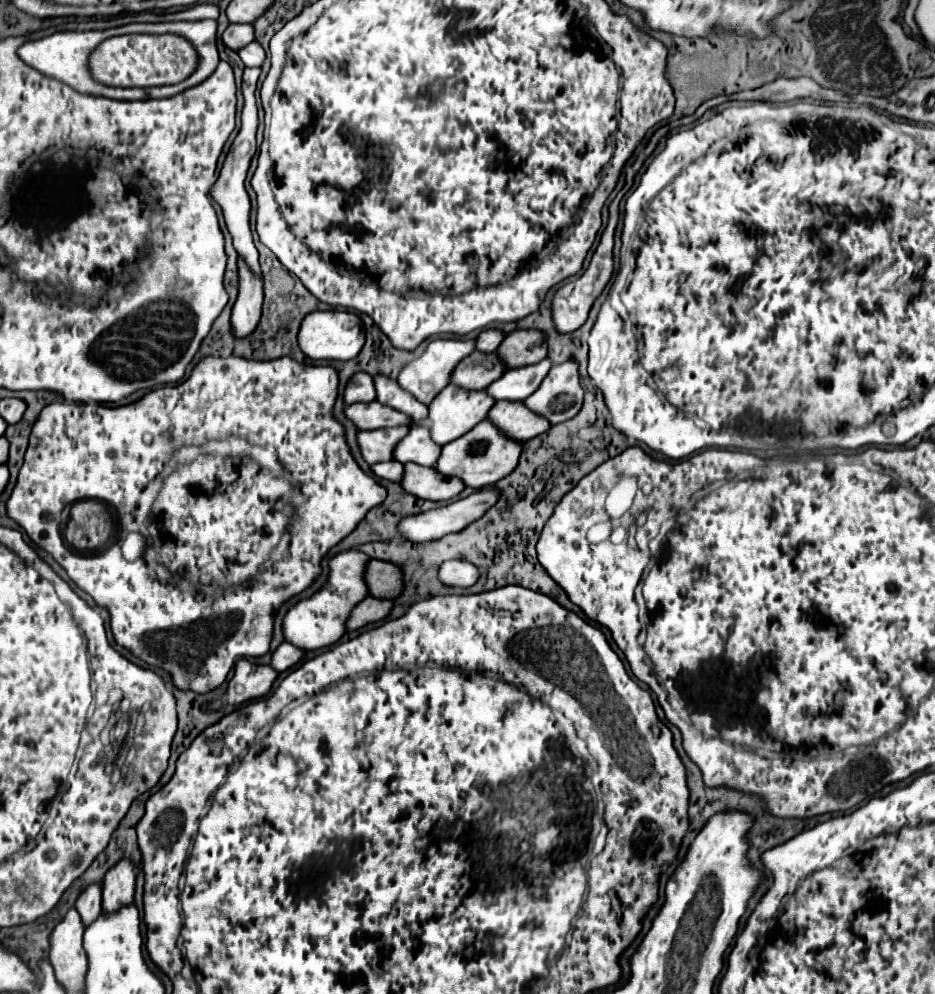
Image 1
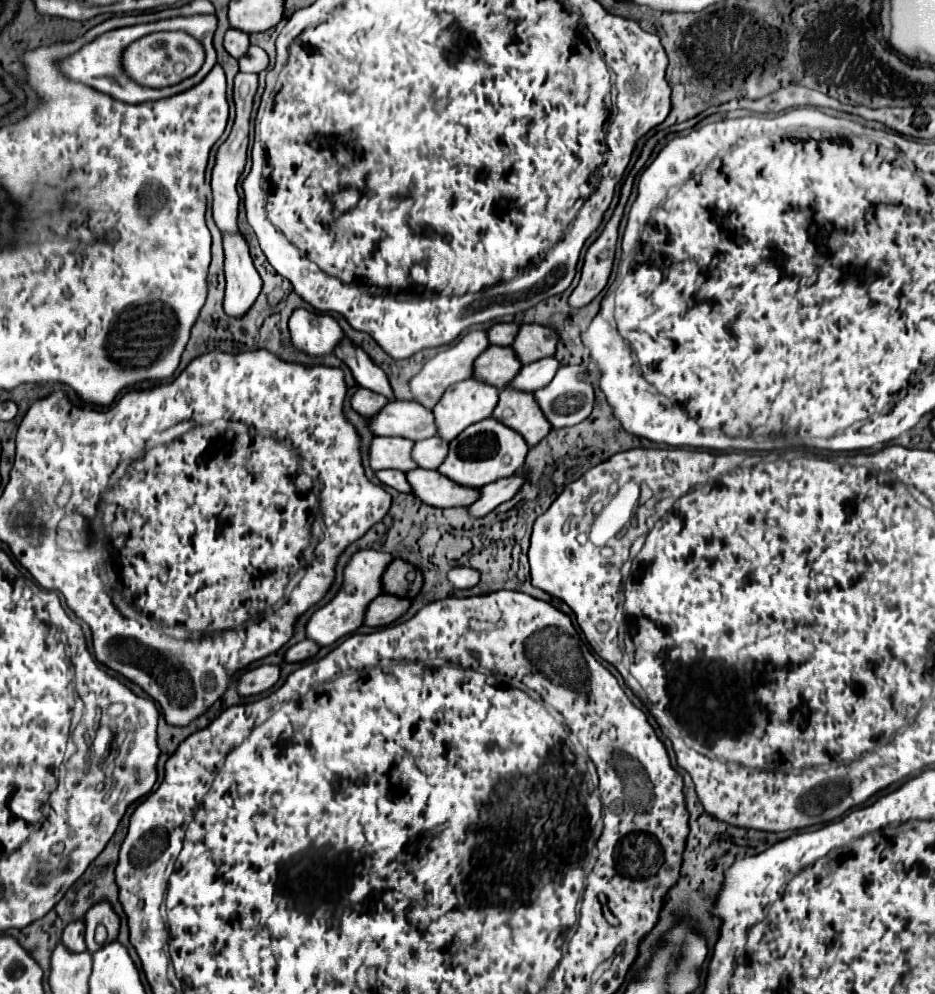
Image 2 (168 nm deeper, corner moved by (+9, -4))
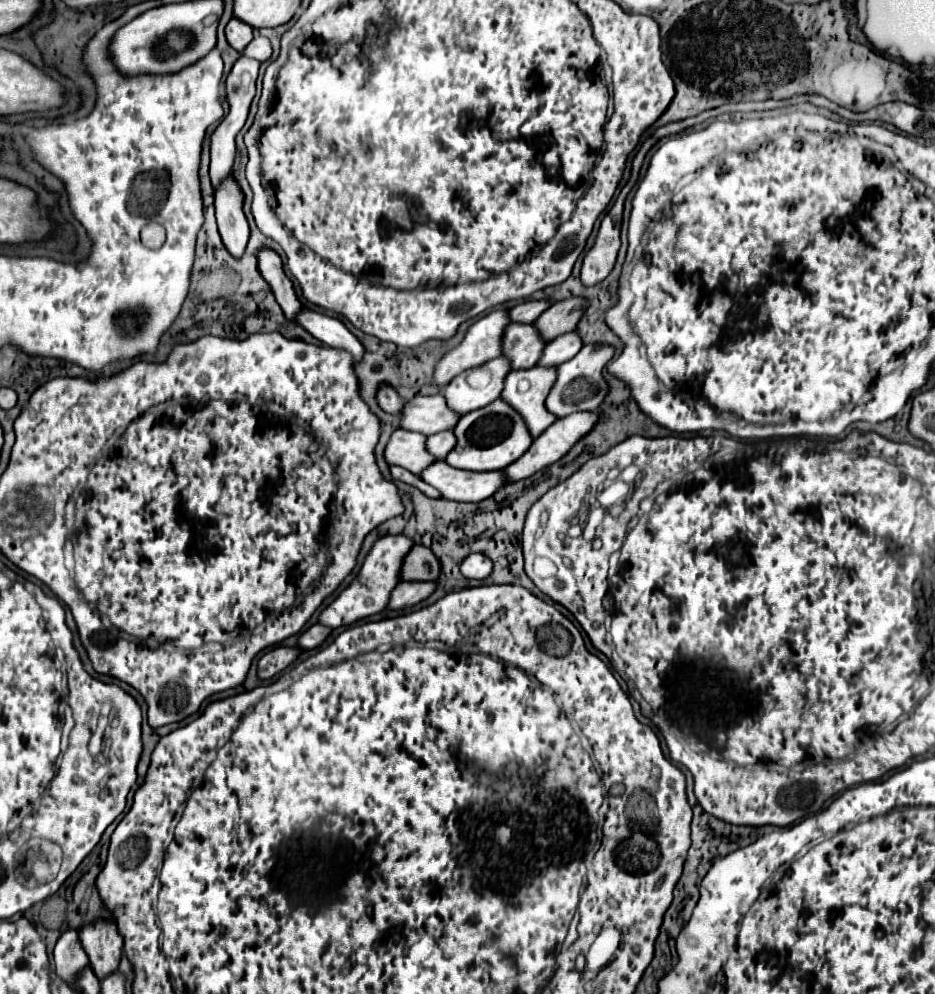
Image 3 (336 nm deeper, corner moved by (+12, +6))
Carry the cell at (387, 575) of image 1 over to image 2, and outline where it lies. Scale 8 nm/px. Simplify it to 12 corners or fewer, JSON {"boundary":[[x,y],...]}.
{"boundary":[[394,560],[384,572],[384,592],[412,600],[420,570]]}

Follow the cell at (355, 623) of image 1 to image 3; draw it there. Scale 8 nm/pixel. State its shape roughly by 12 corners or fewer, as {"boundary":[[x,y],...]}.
{"boundary":[[399,582],[387,610],[419,604],[435,590],[435,582]]}

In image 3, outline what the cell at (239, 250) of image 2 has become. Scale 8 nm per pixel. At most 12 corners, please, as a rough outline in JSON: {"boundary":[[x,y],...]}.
{"boundary":[[233,178],[215,192],[225,248],[239,260],[249,240],[243,192]]}

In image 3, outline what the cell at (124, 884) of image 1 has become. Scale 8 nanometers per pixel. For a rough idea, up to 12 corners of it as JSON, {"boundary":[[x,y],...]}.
{"boundary":[[97,918],[79,930],[99,978],[117,970],[123,936],[113,920]]}

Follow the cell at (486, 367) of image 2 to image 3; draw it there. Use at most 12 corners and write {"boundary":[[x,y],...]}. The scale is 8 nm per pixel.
{"boundary":[[509,324],[503,356],[511,370],[535,366],[541,336],[531,324]]}

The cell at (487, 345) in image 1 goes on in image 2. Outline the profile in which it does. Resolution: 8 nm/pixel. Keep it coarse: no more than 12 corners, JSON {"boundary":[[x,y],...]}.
{"boundary":[[498,322],[488,330],[490,344],[510,346],[520,324]]}

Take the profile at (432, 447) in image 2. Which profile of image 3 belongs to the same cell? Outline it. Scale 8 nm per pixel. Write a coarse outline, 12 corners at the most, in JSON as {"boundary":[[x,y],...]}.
{"boundary":[[451,430],[437,432],[427,438],[429,454],[445,460],[455,446]]}

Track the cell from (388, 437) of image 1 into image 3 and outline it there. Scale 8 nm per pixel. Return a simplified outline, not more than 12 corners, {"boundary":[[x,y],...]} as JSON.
{"boundary":[[401,428],[391,434],[387,464],[419,474],[435,458],[425,436]]}

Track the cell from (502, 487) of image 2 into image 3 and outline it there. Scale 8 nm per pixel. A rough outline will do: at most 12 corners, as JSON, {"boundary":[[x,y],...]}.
{"boundary":[[597,414],[557,418],[517,462],[503,470],[517,482],[553,464],[585,436]]}

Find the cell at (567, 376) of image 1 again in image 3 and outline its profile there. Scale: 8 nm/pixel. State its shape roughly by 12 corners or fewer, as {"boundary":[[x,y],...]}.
{"boundary":[[587,344],[559,364],[547,408],[595,412],[611,346]]}

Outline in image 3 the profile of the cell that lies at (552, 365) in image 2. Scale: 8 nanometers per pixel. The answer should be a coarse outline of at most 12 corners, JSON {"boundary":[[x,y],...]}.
{"boundary":[[577,332],[545,344],[537,366],[555,368],[581,350]]}

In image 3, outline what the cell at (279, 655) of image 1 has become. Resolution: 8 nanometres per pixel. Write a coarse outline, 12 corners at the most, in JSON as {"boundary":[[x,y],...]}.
{"boundary":[[319,624],[299,634],[299,648],[313,650],[321,646],[331,628]]}

